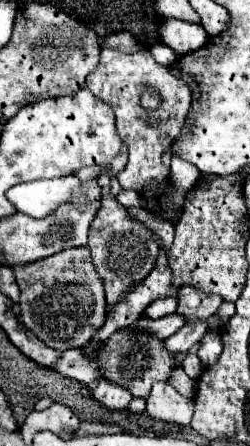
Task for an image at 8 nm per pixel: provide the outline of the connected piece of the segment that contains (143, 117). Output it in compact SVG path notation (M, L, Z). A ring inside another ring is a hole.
M102 49L98 67L86 77L86 87L102 101L110 103L116 115L116 129L128 147L128 165L120 173L118 181L124 189L142 191L150 181L164 181L170 177L170 169L162 165L160 155L180 137L182 125L190 111L190 89L174 75L166 65L154 61L148 49L136 53L120 53L114 49ZM142 91L160 91L160 103L156 109L144 109L140 103Z

